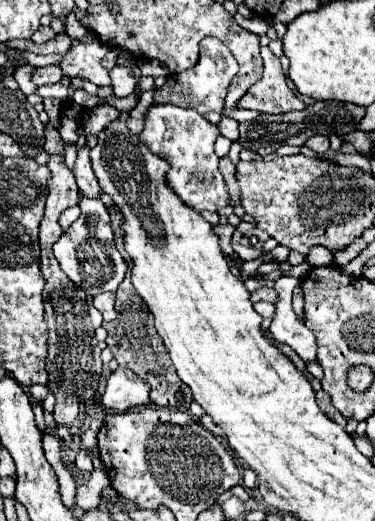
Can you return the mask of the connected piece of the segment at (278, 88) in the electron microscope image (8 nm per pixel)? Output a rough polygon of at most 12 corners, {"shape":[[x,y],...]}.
{"shape":[[261,47],[263,77],[241,97],[241,109],[303,109],[283,79],[279,59]]}

